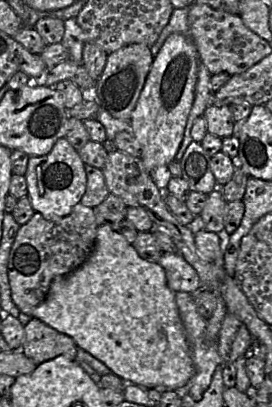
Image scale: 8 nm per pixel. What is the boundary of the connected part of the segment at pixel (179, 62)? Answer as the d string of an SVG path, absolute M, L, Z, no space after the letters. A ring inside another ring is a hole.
M178 32L167 37L153 60L130 117L132 133L140 145L140 159L151 172L156 168L168 166L180 148L195 98L200 63L199 53L191 37Z

